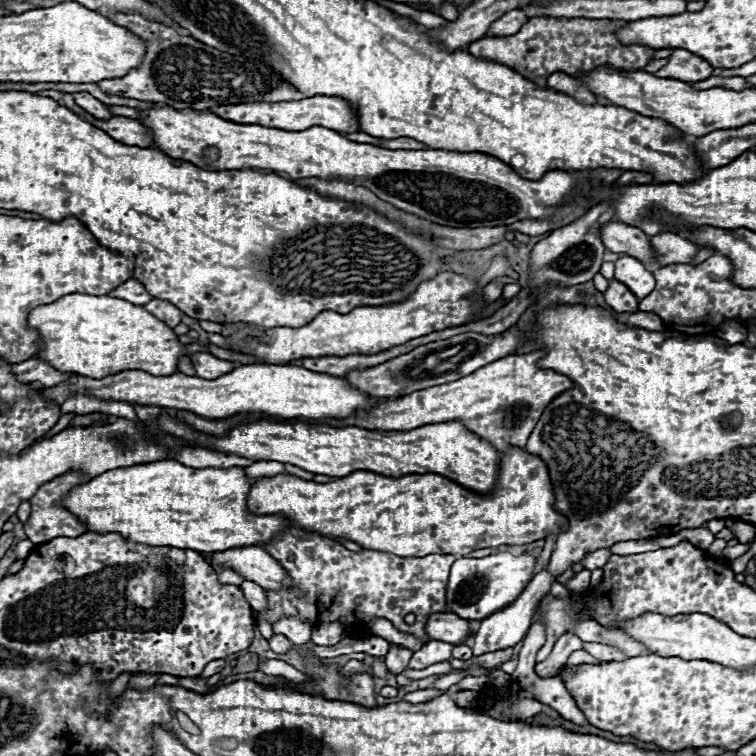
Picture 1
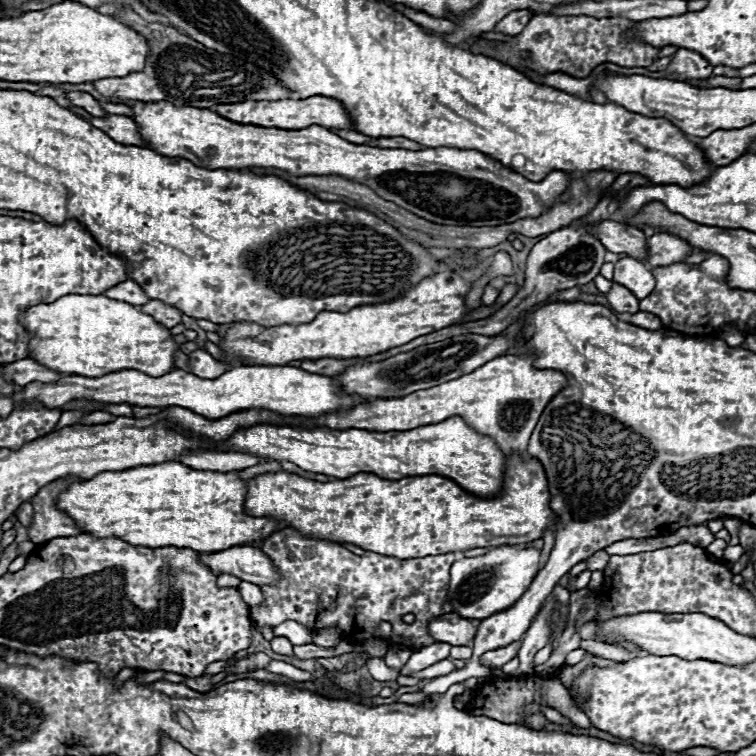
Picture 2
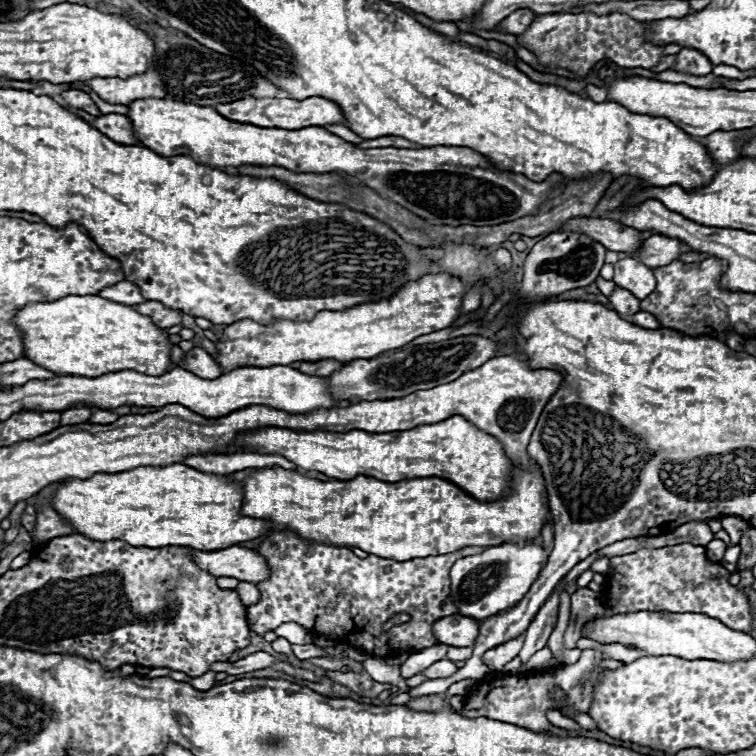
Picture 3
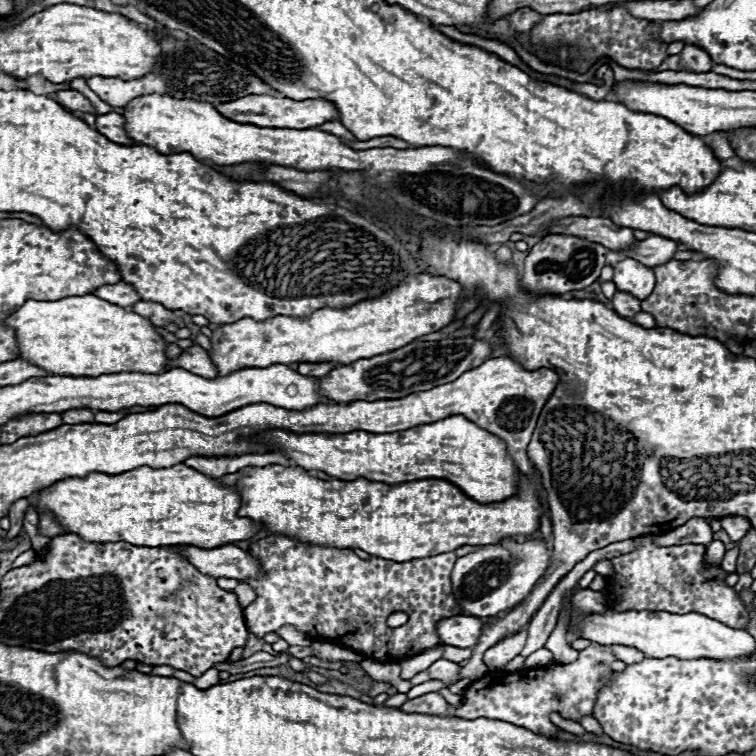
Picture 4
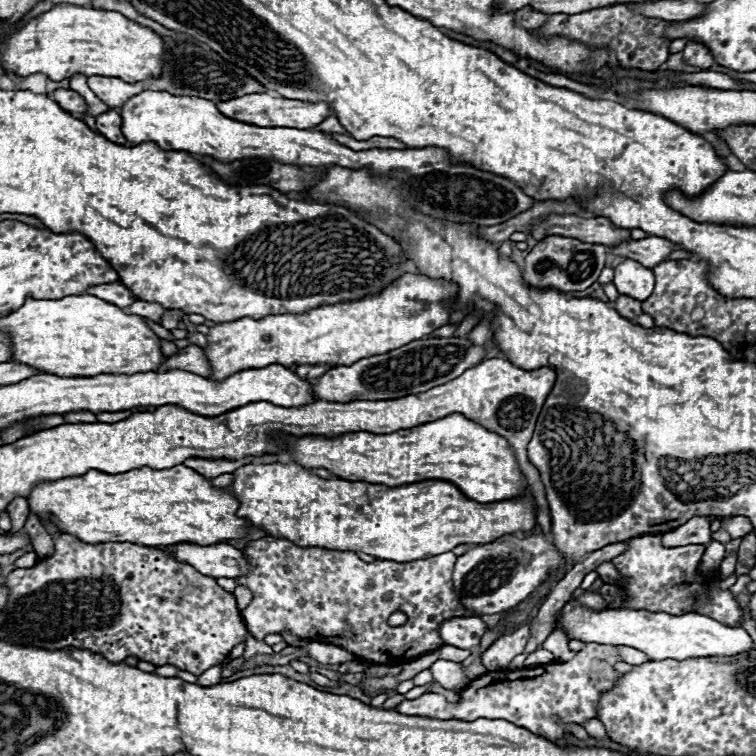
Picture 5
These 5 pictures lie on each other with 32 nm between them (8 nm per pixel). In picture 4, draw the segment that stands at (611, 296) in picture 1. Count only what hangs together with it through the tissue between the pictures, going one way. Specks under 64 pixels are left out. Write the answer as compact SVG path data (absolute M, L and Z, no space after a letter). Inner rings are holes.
M616 292L612 304L614 304L614 310L624 318L632 318L640 312L640 300L636 300L634 296L628 296L626 292Z

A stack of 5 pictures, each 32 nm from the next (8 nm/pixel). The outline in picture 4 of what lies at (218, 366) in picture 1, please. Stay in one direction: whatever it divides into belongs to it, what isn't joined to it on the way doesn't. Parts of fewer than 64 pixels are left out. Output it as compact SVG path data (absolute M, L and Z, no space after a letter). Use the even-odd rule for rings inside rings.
M190 346L186 350L182 350L182 354L174 360L168 360L166 368L184 368L192 374L198 374L198 376L204 376L204 378L214 378L216 376L216 368L212 364L212 360L208 358L206 350L200 348L200 346Z

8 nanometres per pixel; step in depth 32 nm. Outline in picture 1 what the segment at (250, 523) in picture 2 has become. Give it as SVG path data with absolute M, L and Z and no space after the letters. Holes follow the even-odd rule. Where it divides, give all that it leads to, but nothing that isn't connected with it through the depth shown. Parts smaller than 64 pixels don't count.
M162 460L102 472L90 482L74 486L62 498L62 506L86 524L86 530L96 534L116 532L136 544L190 548L200 554L212 554L266 544L290 526L280 516L254 516L248 512L246 498L252 482L252 478L246 478L244 468L196 470L176 460Z

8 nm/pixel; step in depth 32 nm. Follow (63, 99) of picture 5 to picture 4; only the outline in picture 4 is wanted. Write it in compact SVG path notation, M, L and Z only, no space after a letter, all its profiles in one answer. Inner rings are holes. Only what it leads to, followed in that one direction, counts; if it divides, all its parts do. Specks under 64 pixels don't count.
M58 90L56 92L56 98L58 102L66 108L66 110L80 110L80 112L92 112L92 106L90 102L76 90Z

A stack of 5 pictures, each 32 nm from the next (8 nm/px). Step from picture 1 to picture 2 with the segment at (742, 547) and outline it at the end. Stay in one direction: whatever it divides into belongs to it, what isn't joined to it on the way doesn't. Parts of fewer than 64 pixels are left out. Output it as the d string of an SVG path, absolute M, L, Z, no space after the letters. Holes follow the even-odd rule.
M738 544L738 546L728 546L726 550L724 550L724 562L726 562L726 566L732 570L732 566L734 566L734 562L740 558L744 554L744 548Z

